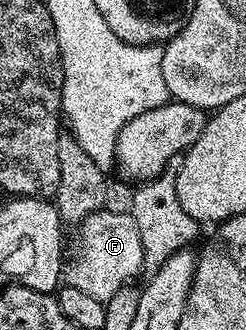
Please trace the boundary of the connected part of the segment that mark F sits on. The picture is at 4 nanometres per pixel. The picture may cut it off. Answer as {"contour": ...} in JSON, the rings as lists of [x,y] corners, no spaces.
{"contour":[[[113,207],[99,209],[97,213],[91,213],[85,221],[80,222],[75,230],[76,257],[67,258],[66,281],[67,284],[78,287],[78,291],[86,291],[86,295],[94,295],[94,299],[106,302],[124,285],[135,282],[136,276],[144,269],[144,252],[142,251],[142,238],[138,235],[138,227],[134,223],[131,212],[119,213]]]}

